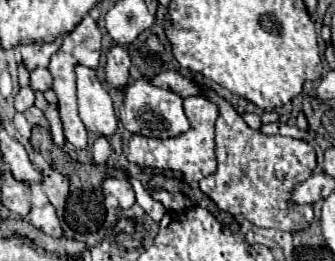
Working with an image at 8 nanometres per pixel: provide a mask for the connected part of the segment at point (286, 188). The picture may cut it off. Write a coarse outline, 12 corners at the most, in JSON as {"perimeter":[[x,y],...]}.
{"perimeter":[[219,105],[217,171],[201,191],[233,217],[297,233],[311,143],[263,135]]}

